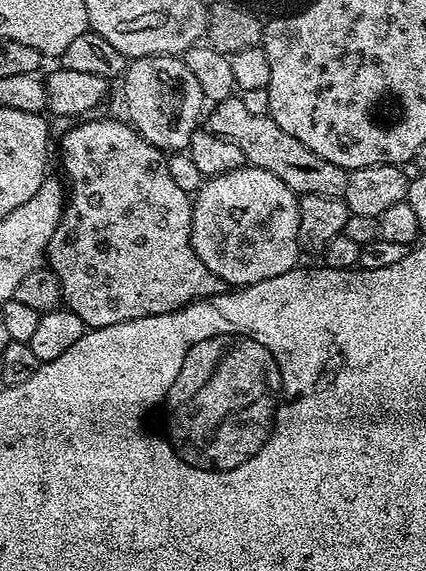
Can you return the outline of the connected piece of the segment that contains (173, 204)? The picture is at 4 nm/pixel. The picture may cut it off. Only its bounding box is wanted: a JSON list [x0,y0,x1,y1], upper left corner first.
[47,116,227,328]

